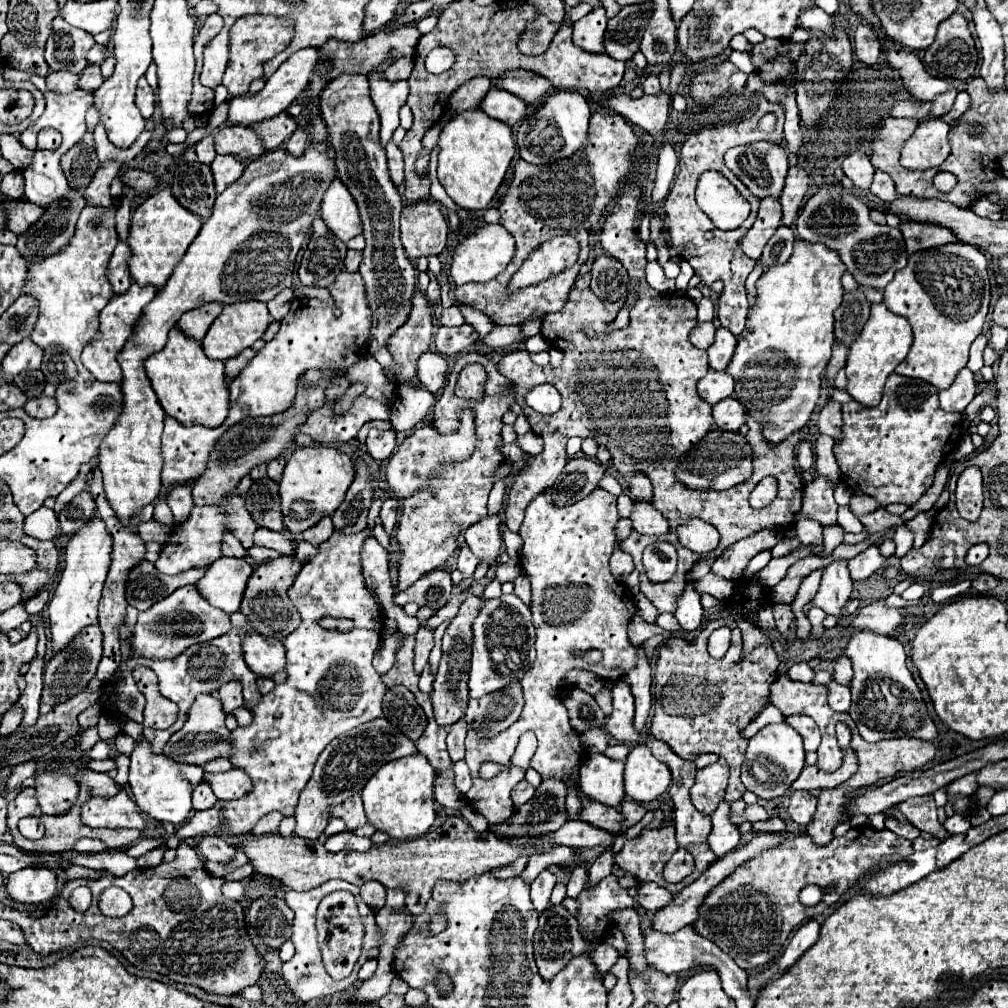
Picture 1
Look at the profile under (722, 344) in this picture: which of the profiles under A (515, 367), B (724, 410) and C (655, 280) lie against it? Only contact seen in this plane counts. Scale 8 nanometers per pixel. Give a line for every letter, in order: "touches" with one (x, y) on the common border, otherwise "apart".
A: touches (707, 359)
B: apart
C: apart

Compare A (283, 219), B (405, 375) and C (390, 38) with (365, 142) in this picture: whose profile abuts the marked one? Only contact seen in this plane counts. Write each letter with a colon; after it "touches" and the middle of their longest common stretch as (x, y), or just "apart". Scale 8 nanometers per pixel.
A: touches (333, 159)
B: touches (404, 319)
C: touches (322, 93)

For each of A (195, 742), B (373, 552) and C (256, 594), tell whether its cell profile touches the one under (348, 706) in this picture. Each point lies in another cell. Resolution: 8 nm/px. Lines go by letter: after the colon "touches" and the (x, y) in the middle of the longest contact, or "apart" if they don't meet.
A: touches (230, 744)
B: touches (365, 580)
C: touches (294, 604)

